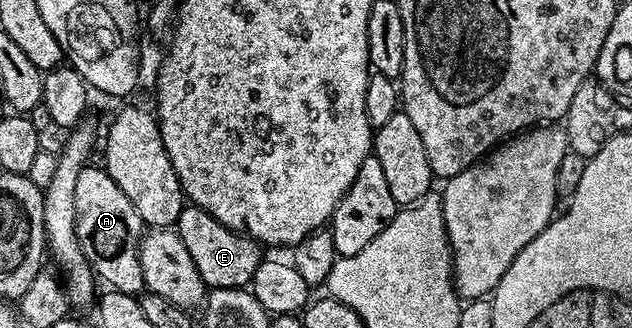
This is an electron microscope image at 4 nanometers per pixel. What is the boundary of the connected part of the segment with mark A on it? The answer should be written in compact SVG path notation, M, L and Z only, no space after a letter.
M87 166L79 174L74 205L76 236L93 272L99 278L101 276L108 283L106 285L113 290L128 295L141 294L145 286L140 263L139 239L144 232L144 224L122 189L114 184L113 178L104 169Z

